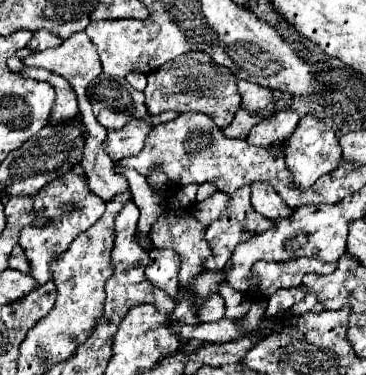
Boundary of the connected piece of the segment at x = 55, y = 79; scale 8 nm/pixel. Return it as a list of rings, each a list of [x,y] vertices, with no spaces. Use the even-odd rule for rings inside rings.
[[[23,68],[19,74],[25,76],[25,78],[31,78],[31,80],[49,82],[55,88],[57,98],[55,98],[55,104],[51,108],[49,122],[61,124],[61,122],[67,122],[67,120],[77,120],[77,116],[79,116],[77,96],[75,96],[73,88],[69,86],[69,82],[65,78],[57,76],[55,72],[43,70],[43,68]]]

